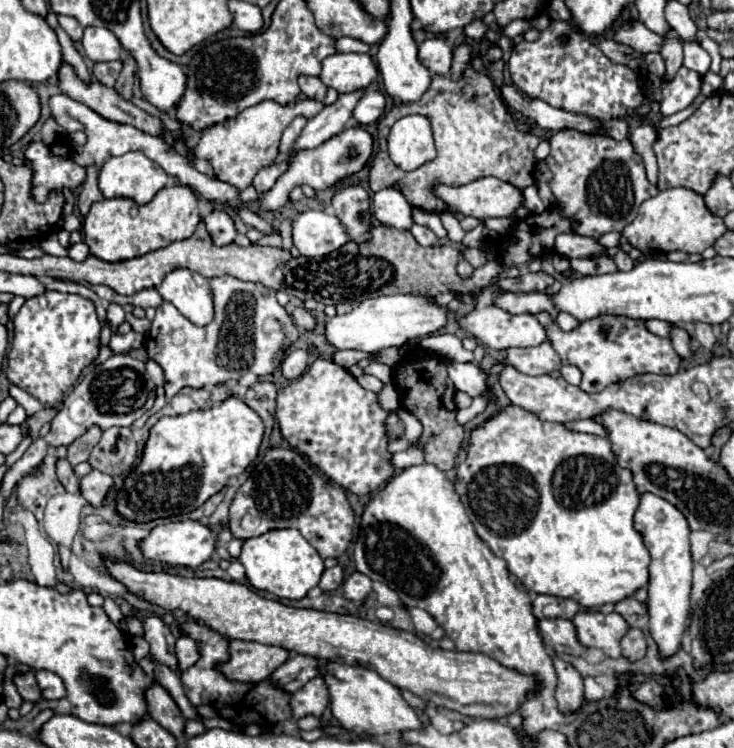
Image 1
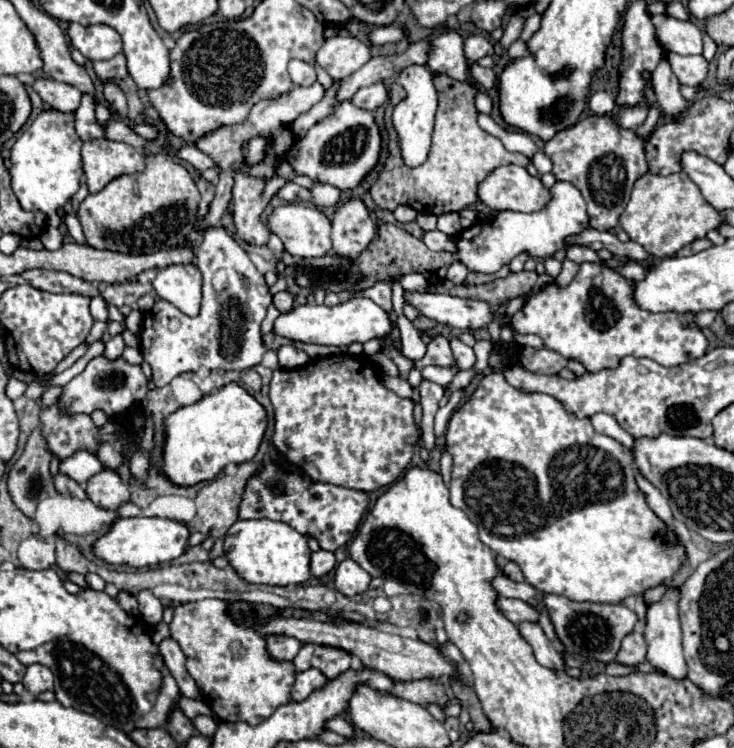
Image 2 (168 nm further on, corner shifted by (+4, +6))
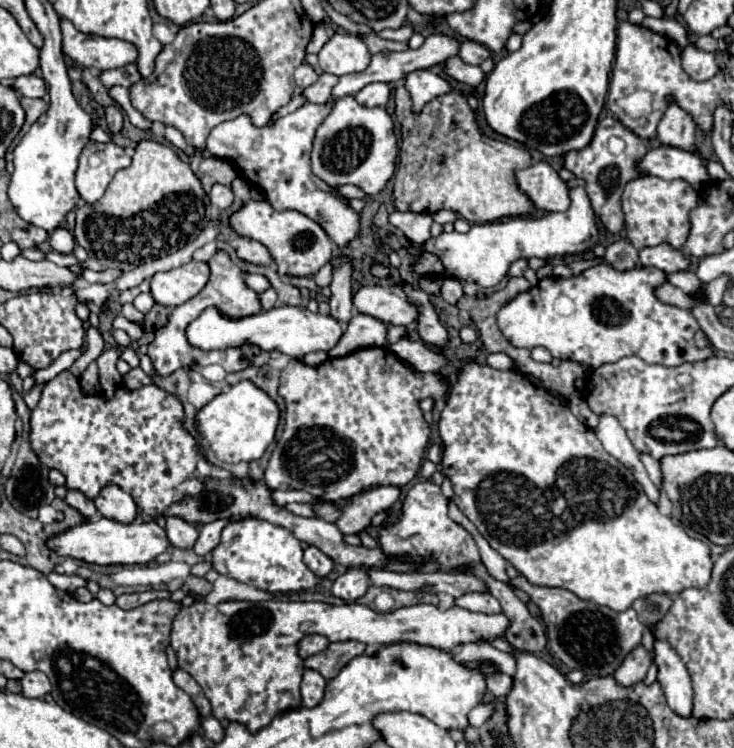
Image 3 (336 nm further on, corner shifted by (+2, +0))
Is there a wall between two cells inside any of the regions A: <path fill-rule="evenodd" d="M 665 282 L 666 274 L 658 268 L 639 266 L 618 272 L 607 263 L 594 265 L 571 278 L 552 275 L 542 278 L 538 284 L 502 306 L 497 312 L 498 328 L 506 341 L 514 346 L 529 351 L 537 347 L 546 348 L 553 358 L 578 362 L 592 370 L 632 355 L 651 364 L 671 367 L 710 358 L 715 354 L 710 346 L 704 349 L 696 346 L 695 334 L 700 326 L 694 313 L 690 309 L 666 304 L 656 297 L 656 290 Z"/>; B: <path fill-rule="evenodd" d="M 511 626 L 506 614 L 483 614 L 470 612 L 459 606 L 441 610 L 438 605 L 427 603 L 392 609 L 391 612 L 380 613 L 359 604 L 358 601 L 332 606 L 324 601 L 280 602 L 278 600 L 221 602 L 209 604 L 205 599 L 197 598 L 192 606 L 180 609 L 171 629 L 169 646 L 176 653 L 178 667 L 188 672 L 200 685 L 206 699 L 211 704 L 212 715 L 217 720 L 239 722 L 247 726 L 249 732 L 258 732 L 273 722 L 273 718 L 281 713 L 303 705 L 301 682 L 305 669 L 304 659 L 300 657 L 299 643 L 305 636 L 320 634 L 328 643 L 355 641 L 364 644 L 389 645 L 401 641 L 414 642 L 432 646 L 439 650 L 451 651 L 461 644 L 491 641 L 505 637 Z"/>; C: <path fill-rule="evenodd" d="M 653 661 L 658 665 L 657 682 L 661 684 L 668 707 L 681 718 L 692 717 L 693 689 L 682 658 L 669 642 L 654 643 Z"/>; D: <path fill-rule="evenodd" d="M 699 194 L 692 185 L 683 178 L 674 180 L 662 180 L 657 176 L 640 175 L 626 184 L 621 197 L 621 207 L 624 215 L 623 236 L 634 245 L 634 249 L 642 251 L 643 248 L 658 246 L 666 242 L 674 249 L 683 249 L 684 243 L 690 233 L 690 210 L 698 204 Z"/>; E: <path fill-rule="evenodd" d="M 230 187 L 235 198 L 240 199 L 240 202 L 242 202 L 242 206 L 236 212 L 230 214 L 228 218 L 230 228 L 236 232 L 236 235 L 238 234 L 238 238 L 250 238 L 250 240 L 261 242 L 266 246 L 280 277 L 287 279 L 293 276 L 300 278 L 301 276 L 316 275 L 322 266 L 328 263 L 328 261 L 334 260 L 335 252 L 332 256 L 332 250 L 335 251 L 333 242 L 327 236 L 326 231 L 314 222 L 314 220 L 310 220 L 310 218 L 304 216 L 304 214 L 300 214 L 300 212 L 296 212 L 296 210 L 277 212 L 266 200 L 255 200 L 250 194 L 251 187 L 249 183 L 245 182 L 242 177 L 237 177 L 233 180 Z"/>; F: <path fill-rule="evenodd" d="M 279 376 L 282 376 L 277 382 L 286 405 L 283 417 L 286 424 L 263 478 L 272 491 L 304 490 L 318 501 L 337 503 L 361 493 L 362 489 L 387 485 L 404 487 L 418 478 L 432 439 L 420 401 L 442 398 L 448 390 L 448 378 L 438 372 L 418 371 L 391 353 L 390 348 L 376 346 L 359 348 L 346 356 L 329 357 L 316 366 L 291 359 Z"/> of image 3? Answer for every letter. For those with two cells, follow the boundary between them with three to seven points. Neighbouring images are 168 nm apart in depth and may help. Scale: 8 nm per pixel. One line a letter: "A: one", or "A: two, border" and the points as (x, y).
A: one
B: one
C: one
D: one
E: one
F: one

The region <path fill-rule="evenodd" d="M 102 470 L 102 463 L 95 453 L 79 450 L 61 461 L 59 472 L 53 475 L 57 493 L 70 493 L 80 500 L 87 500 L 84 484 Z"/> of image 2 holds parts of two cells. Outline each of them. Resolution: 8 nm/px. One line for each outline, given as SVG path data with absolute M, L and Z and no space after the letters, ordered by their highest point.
M79 450L59 464L61 474L69 476L78 484L85 484L91 476L102 470L102 463L96 458L95 453L90 453L88 450Z
M60 471L53 475L53 482L57 493L70 493L80 500L87 500L84 484L78 484L69 476L61 474Z

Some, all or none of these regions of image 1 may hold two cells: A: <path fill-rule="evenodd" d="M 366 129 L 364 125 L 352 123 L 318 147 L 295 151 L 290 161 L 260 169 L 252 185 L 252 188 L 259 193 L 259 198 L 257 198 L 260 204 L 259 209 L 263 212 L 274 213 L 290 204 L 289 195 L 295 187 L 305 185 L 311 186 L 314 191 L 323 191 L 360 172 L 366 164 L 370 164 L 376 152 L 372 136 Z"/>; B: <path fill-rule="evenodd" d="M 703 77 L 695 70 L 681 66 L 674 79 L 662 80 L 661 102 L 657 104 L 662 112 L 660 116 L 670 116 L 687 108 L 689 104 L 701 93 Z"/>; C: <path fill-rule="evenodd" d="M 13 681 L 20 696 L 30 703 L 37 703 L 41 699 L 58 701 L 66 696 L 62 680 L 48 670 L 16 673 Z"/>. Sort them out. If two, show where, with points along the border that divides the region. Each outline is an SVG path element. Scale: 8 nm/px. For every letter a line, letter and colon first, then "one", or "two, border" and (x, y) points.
A: two, border (289, 161), (287, 167), (272, 184), (259, 193)
B: one
C: two, border (35, 671), (34, 677), (41, 698)

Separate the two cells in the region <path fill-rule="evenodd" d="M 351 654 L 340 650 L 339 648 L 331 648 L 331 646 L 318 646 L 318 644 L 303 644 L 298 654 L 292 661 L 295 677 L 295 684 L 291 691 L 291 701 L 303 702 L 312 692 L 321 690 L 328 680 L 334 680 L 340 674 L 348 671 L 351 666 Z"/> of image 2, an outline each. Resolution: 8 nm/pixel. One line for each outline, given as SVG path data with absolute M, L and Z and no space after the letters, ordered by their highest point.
M308 643L300 647L292 665L294 665L295 674L309 668L316 668L326 676L326 679L334 680L350 669L352 658L351 654L339 648Z
M316 668L299 672L295 677L295 684L291 691L291 701L303 702L312 692L324 688L326 682L328 682L326 676Z

